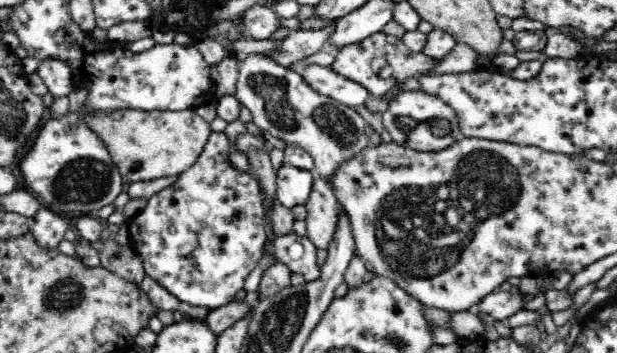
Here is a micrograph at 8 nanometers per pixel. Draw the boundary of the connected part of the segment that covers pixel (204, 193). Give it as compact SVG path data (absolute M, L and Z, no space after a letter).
M212 132L197 162L177 175L177 180L168 188L151 196L145 209L126 221L129 244L139 255L145 272L181 303L204 306L209 310L225 306L235 299L235 294L243 289L244 280L261 260L267 242L263 221L263 186L259 186L255 175L231 167L229 154L226 135Z

